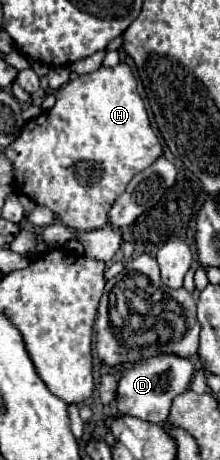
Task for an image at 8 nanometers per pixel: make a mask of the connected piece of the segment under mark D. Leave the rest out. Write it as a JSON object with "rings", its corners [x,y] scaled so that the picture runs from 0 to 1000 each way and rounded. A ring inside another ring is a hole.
{"rings":[[[727,774],[727,783],[673,783],[673,791],[564,791],[564,813],[536,830],[536,891],[691,922],[745,922],[764,913],[782,861],[855,848],[882,791],[809,774]]]}

